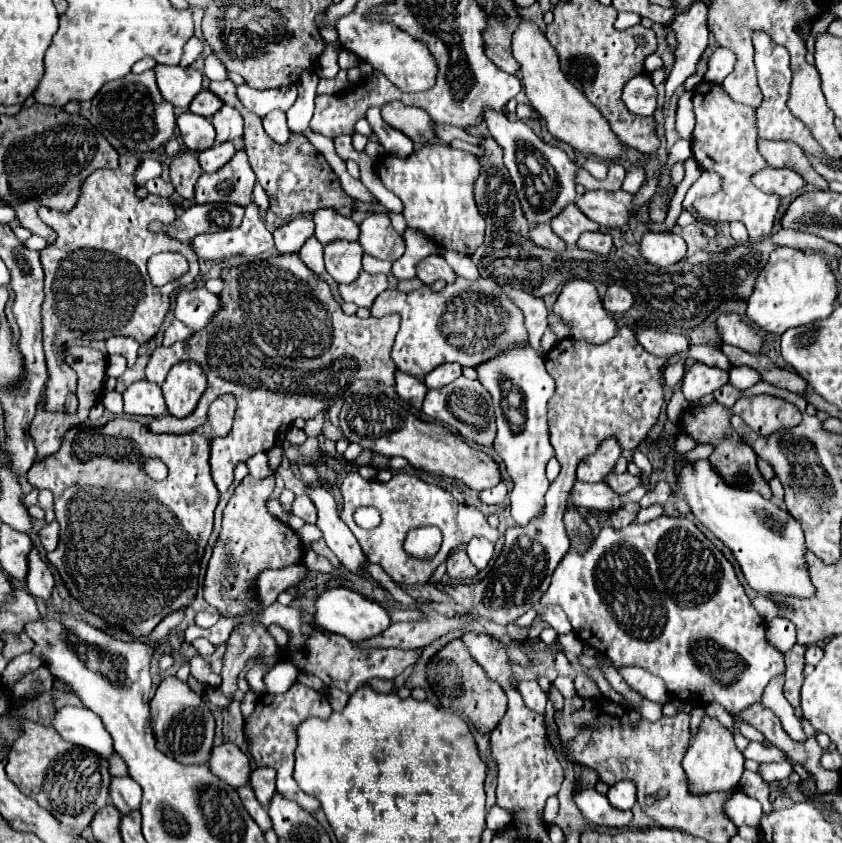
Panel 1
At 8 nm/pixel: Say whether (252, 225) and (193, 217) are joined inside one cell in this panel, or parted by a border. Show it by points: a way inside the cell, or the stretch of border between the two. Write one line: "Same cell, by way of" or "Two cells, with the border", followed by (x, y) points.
Two cells, with the border (191, 243), (195, 237), (203, 233), (220, 230), (230, 231), (232, 228), (239, 227), (243, 222), (245, 208)

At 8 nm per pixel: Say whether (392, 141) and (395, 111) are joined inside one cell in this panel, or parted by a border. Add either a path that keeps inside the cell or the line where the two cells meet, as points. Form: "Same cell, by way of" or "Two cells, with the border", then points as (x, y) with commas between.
Two cells, with the border (380, 108), (383, 119), (391, 127), (395, 127), (395, 129), (399, 129), (401, 133), (407, 135), (417, 149)

